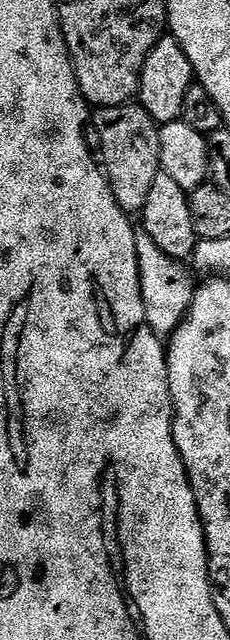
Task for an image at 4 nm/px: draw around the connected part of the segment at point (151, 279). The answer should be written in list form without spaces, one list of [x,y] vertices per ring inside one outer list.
[[[136,230],[135,244],[137,245],[141,297],[145,301],[147,314],[146,323],[151,326],[155,335],[169,337],[187,318],[187,310],[195,296],[196,276],[184,260],[169,257],[169,253],[161,253],[161,249],[153,245],[153,239],[149,237],[147,231]]]

